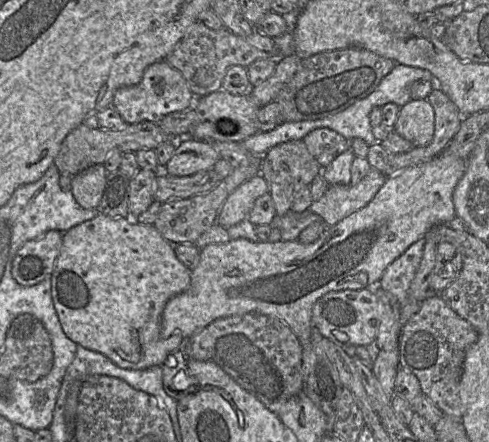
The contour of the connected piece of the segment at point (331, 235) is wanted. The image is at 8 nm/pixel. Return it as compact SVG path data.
M445 149L425 163L387 177L384 185L365 207L337 224L326 227L313 243L302 244L298 240L252 242L239 238L205 246L200 249L198 265L191 270L189 289L171 298L163 310L161 337L166 339L172 334L181 334L184 339L188 339L217 319L259 313L275 317L288 325L303 347L311 339L312 308L319 298L332 291L374 287L385 269L410 245L424 237L434 226L447 224L456 216L452 197L465 173L467 160L468 158L458 157Z

